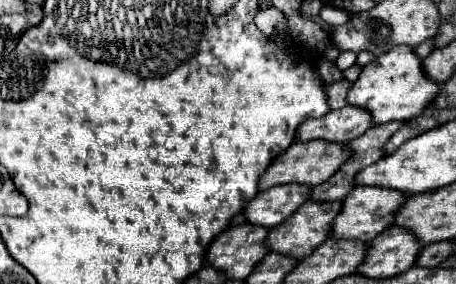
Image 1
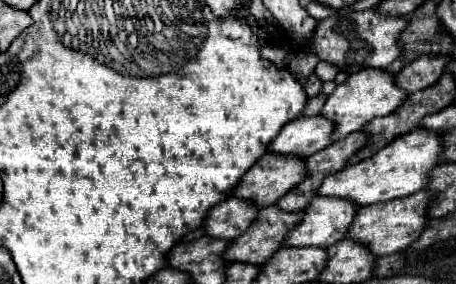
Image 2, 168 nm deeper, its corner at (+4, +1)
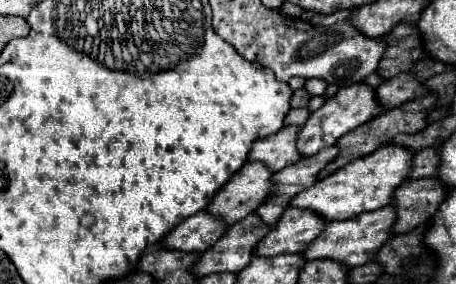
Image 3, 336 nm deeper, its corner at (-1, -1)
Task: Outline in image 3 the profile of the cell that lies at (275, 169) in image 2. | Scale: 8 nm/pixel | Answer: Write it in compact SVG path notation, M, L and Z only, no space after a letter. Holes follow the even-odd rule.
M261 162L245 164L223 188L217 190L205 210L227 224L243 220L243 216L255 212L255 208L267 198L267 192L271 190L271 176L271 170Z

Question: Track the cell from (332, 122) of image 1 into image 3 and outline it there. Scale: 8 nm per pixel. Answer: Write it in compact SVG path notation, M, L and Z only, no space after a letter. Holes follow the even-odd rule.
M285 126L277 134L255 140L249 152L247 162L263 162L271 172L279 172L295 160L301 160L295 140L297 140L297 126Z

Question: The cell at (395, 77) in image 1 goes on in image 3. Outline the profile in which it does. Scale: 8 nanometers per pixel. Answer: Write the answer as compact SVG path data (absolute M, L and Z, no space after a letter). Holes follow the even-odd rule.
M359 82L359 84L351 84L351 88L341 88L319 110L315 110L307 118L307 122L299 128L299 134L297 134L297 150L299 150L301 156L313 156L321 148L333 146L343 134L347 134L347 132L363 126L365 122L369 122L379 112L383 112L383 108L379 108L379 104L375 104L375 90L369 88L367 84Z

